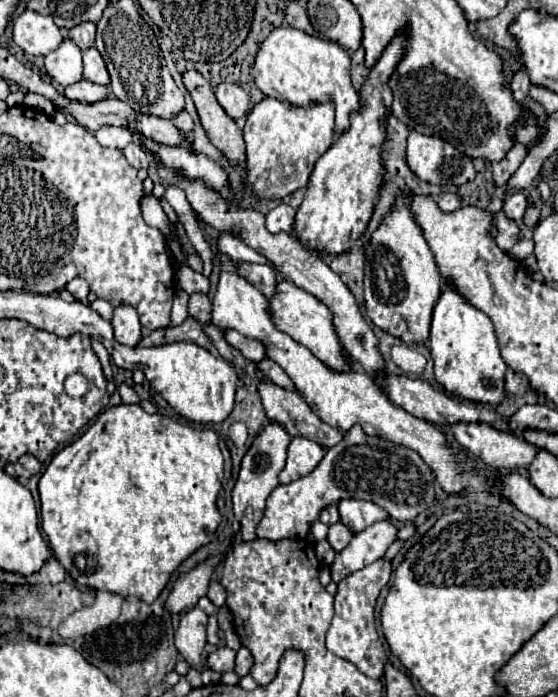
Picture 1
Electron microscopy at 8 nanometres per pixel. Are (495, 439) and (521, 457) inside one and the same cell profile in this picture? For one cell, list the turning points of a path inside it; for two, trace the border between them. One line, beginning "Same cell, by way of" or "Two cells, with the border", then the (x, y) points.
Same cell, by way of (510, 447)

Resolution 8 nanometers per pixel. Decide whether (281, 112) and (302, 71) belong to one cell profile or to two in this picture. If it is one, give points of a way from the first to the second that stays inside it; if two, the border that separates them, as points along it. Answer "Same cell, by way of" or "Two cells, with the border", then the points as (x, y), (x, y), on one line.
Two cells, with the border (264, 95), (303, 108), (311, 107), (316, 103), (332, 102), (335, 107), (334, 133), (336, 135)

